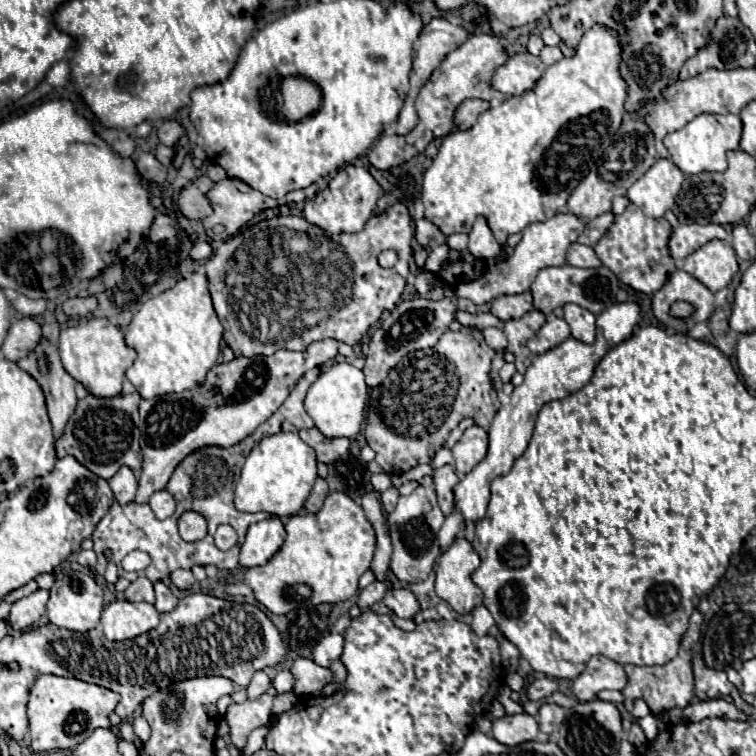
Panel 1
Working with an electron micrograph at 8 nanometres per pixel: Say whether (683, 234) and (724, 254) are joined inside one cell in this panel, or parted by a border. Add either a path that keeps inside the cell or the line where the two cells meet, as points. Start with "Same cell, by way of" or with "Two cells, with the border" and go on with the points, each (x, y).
Two cells, with the border (681, 268), (683, 267), (684, 259), (700, 249), (702, 245), (706, 245), (706, 243), (714, 239), (730, 241)

